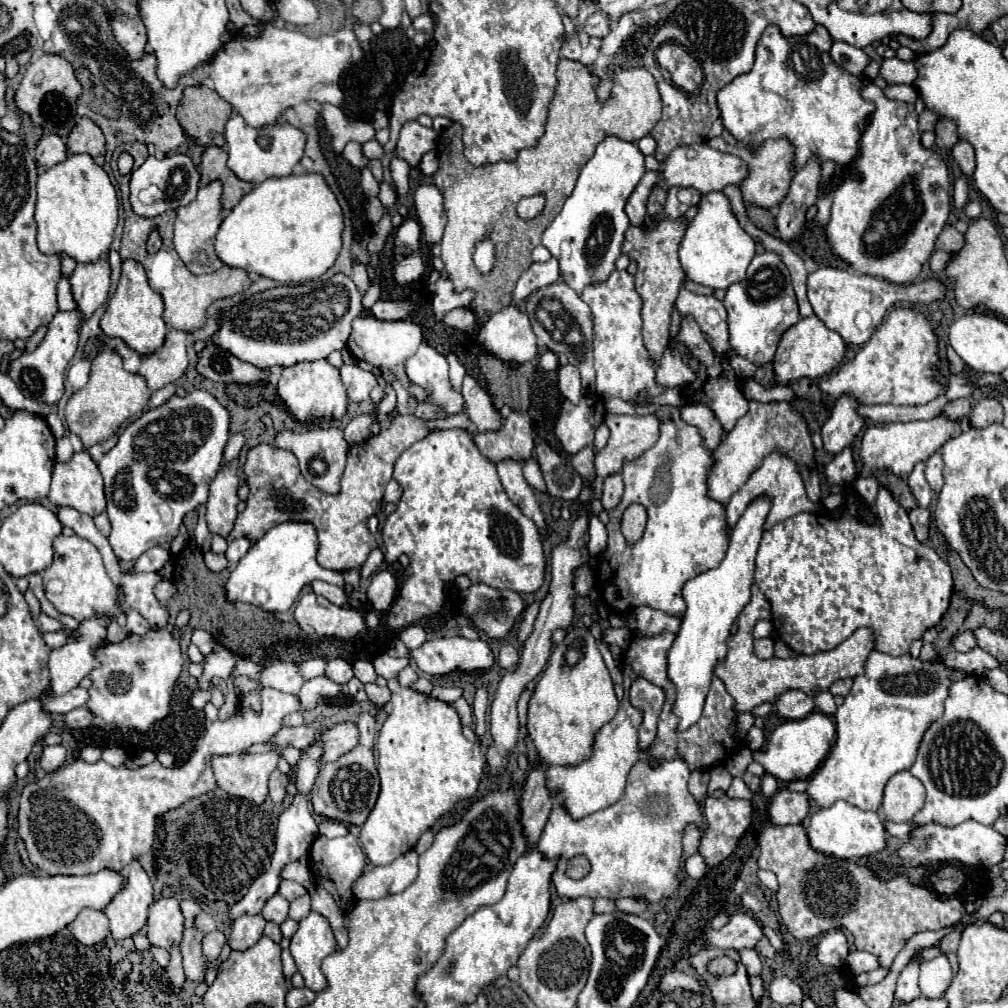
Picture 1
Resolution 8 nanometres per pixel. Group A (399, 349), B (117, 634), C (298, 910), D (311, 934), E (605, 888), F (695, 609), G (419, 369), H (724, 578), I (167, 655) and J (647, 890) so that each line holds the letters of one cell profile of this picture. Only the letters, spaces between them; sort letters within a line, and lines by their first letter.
A
B
C
D
E J
F H
G
I

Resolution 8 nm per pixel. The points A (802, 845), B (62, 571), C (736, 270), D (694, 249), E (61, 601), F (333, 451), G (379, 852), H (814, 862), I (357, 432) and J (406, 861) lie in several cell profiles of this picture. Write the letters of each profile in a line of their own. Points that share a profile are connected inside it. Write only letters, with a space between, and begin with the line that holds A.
A H
B E
C D
F
G
I
J

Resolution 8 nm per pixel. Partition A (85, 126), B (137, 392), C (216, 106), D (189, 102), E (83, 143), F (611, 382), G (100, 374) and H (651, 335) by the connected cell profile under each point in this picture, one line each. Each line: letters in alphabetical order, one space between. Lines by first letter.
A E
B G
C D
F
H

